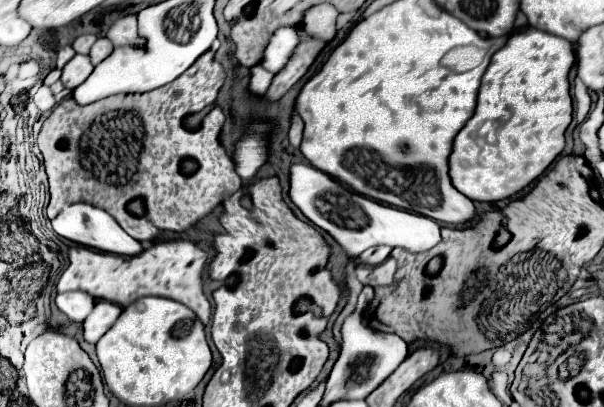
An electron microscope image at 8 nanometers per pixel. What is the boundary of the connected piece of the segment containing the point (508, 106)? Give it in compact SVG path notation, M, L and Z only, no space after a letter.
M534 27L516 31L506 45L492 55L492 61L482 77L476 113L456 135L450 155L452 185L458 187L460 193L472 201L506 199L530 185L558 157L558 153L562 153L564 131L572 121L572 99L568 85L568 71L572 63L574 47L566 39Z

